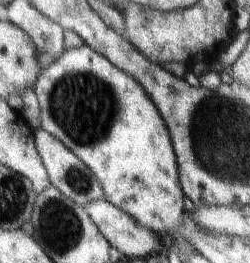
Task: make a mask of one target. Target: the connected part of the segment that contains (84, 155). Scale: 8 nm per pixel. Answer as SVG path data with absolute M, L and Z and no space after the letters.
M84 44L79 48L66 49L58 59L54 60L48 67L43 68L33 88L40 105L41 128L52 134L52 137L58 139L66 149L75 153L76 157L79 157L88 166L88 169L91 169L92 173L96 174L100 185L102 185L105 200L132 217L138 225L142 225L142 227L146 227L146 229L150 229L150 231L154 231L154 233L158 233L161 236L164 233L174 235L176 227L180 227L185 222L185 203L187 198L182 191L182 187L180 187L180 181L178 181L178 163L176 163L176 153L174 153L174 147L172 147L168 127L166 127L164 119L160 117L160 113L158 113L156 105L152 103L152 99L146 95L144 87L136 79L132 79L128 73L124 73L124 71L112 65L108 59Z

